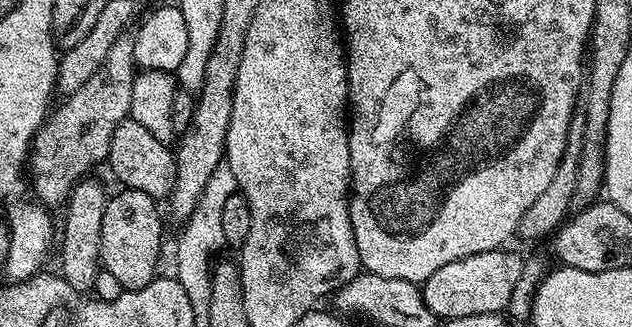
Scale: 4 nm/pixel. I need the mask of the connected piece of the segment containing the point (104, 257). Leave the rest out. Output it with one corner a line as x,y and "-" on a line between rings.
125,188
119,189
119,194
109,199
106,204
106,211
104,212
104,224
100,228
100,266
101,269
112,272
112,276
116,276
116,280
120,280
123,291
138,290
144,288
146,284
152,281
159,273
158,257
162,254
162,218
158,215
159,203
152,197
148,196
148,192
140,192
139,190
128,190

